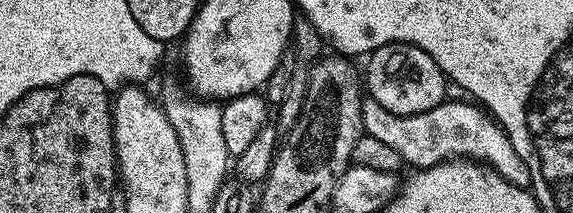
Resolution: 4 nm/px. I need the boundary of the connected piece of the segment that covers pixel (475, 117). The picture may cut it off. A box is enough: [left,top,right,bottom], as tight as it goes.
[361,96,529,188]

